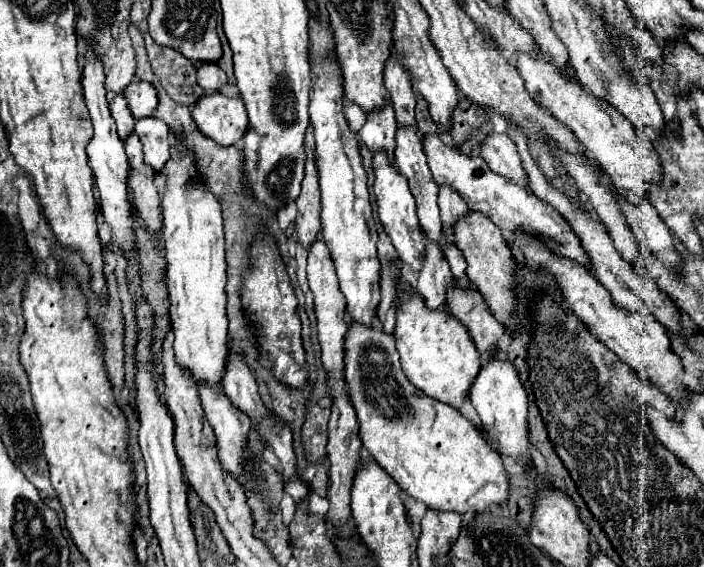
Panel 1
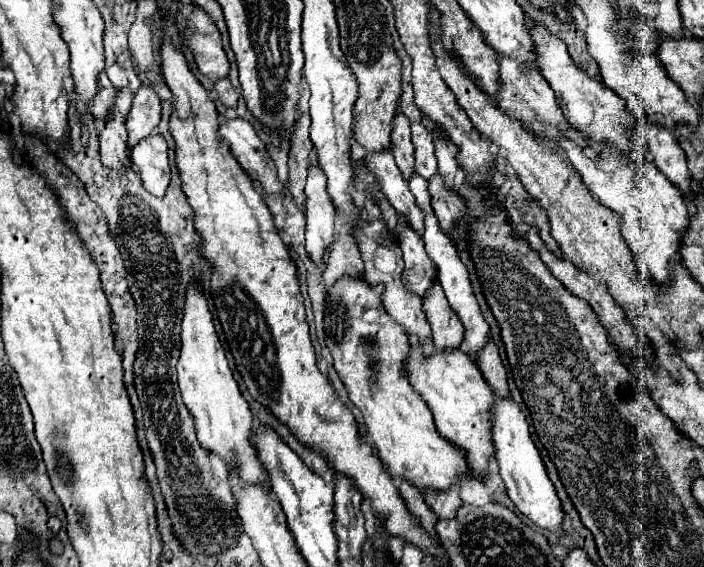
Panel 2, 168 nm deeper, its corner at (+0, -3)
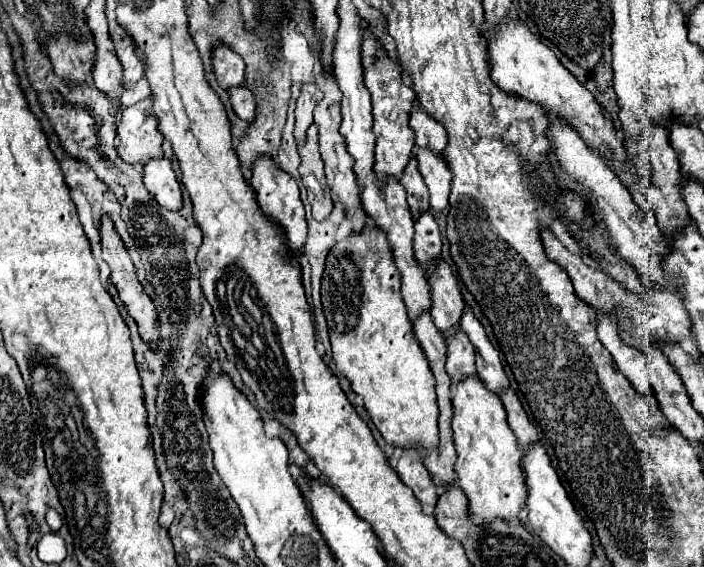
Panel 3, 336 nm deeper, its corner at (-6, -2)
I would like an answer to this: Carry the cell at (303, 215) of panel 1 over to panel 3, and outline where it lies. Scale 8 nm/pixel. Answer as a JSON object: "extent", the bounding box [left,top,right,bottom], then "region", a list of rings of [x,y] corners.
{"extent":[295,85,321,143],"region":[[[301,85],[301,93],[297,97],[297,107],[295,107],[295,141],[303,143],[305,141],[305,133],[309,129],[309,125],[313,123],[313,109],[315,103],[321,99],[321,93],[317,91],[315,85]]]}

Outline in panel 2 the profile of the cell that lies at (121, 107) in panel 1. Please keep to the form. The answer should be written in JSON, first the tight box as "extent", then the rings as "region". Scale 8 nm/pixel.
{"extent":[91,72,117,122],"region":[[[103,72],[99,76],[99,94],[97,94],[95,102],[91,104],[91,114],[97,120],[109,122],[109,112],[111,112],[111,106],[115,104],[115,98],[117,98],[117,88],[111,84],[107,74]]]}

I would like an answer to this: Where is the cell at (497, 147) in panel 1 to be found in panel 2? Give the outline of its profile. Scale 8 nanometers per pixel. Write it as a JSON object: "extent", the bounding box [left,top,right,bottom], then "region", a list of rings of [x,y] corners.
{"extent":[499,172,561,254],"region":[[[509,172],[505,176],[505,182],[501,184],[499,192],[503,196],[505,210],[511,218],[511,222],[513,224],[527,222],[531,226],[537,226],[541,230],[541,238],[545,240],[547,248],[553,250],[555,254],[561,254],[561,250],[557,248],[557,242],[549,234],[549,220],[547,220],[545,212],[541,212],[541,208],[537,208],[537,204],[533,204],[533,200],[529,200],[529,192],[525,192],[525,188],[521,188],[519,176]]]}

